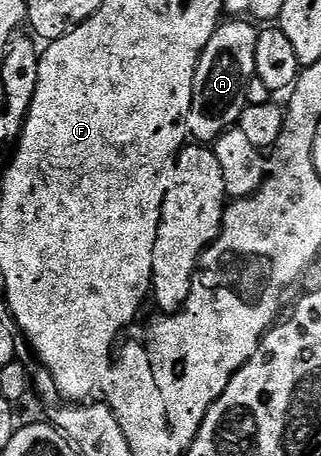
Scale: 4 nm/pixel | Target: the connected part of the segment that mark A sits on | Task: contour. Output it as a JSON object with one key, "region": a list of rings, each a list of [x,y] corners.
{"region":[[[250,20],[223,21],[208,40],[198,61],[194,77],[194,99],[186,117],[189,137],[198,144],[213,144],[225,130],[237,127],[240,116],[246,111],[249,85],[255,80],[256,40],[259,27]]]}

